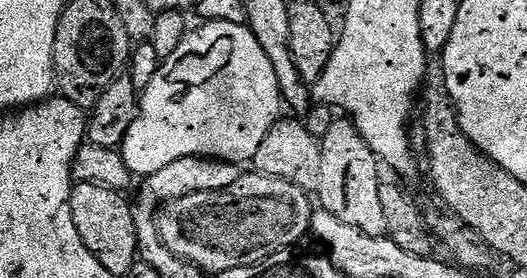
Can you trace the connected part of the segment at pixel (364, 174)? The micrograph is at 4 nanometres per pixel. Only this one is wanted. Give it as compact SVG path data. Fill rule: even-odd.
M336 118L326 136L320 138L322 150L322 175L318 181L318 204L349 226L357 227L363 234L387 237L386 214L382 210L382 198L378 194L382 177L381 161L370 150L362 134L351 120Z

